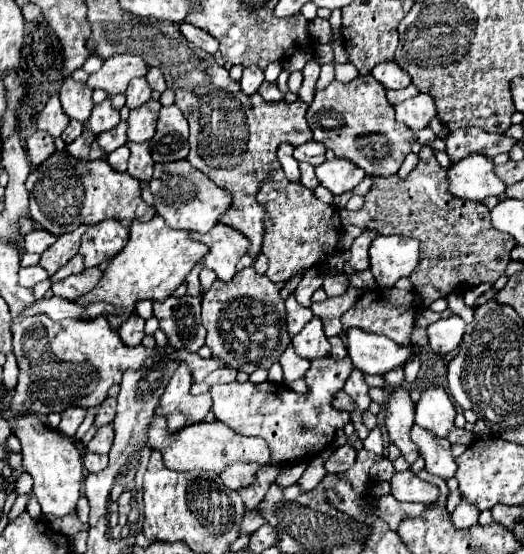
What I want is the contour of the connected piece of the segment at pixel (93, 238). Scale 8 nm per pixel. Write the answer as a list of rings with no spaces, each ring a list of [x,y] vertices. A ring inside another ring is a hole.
[[[106,219],[98,225],[90,225],[82,235],[80,255],[84,255],[86,267],[96,267],[102,261],[116,257],[128,243],[128,229],[114,219]]]

